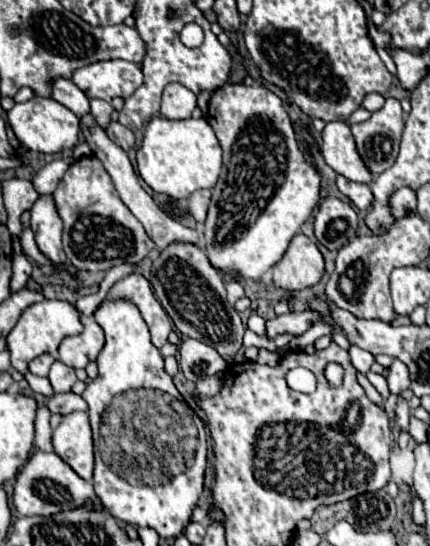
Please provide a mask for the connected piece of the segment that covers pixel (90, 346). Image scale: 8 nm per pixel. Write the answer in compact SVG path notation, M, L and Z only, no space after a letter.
M83 315L81 321L85 325L83 333L75 337L65 337L59 345L59 361L73 369L85 369L89 363L97 359L105 345L105 333L95 323L95 319Z

